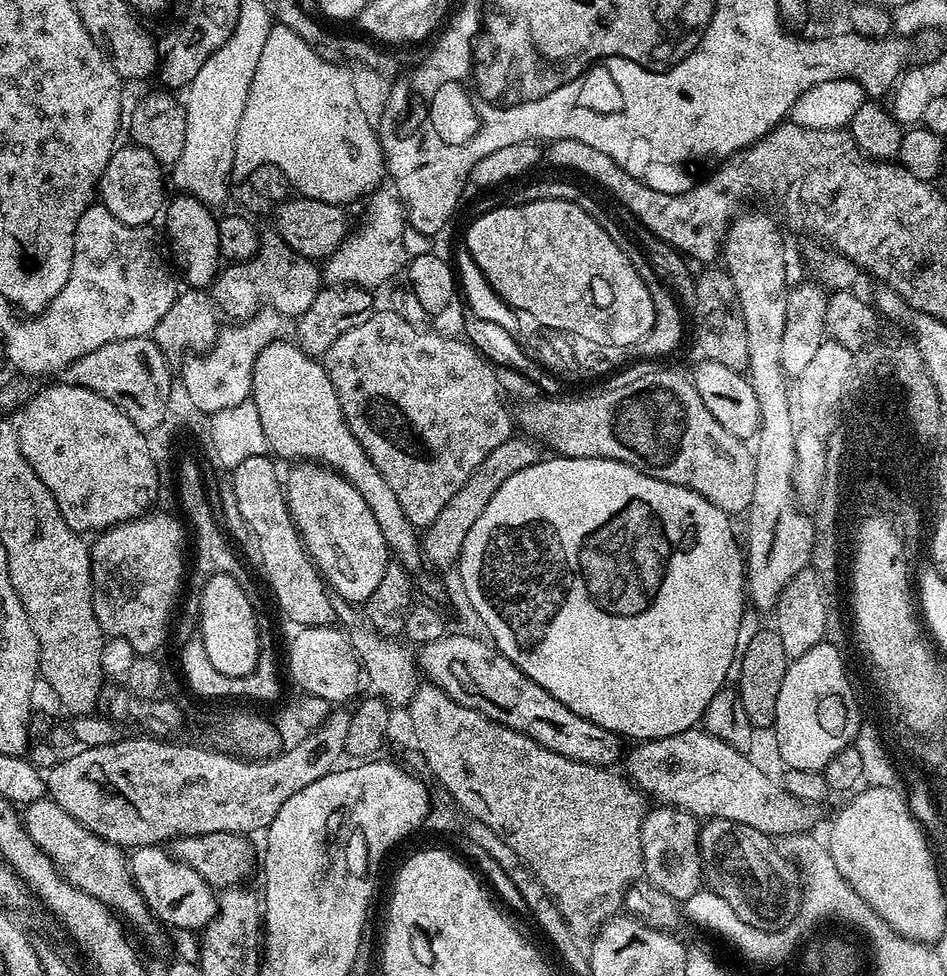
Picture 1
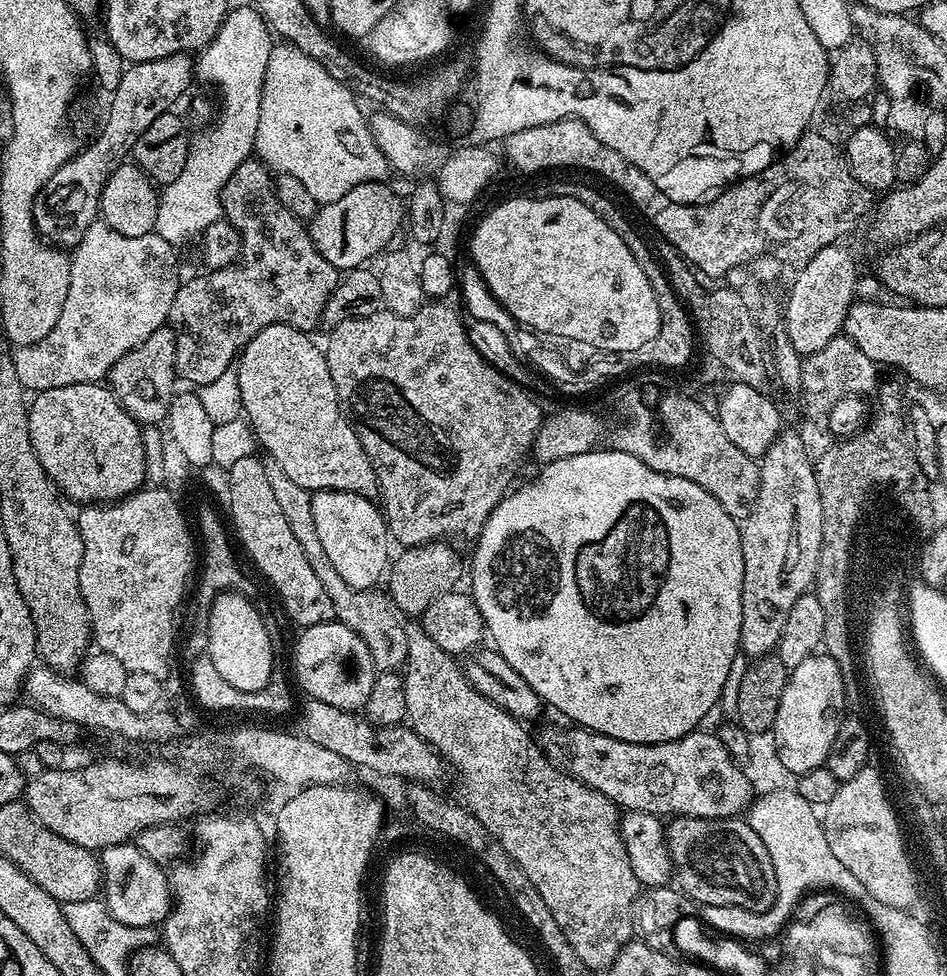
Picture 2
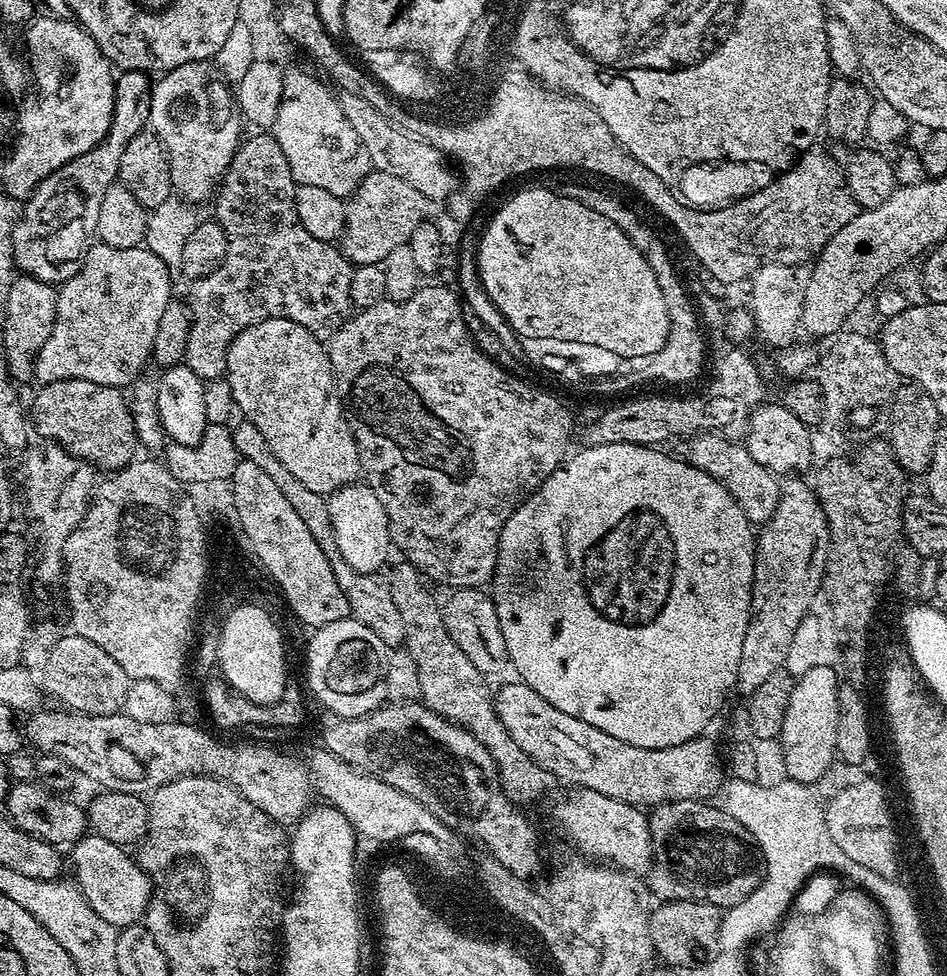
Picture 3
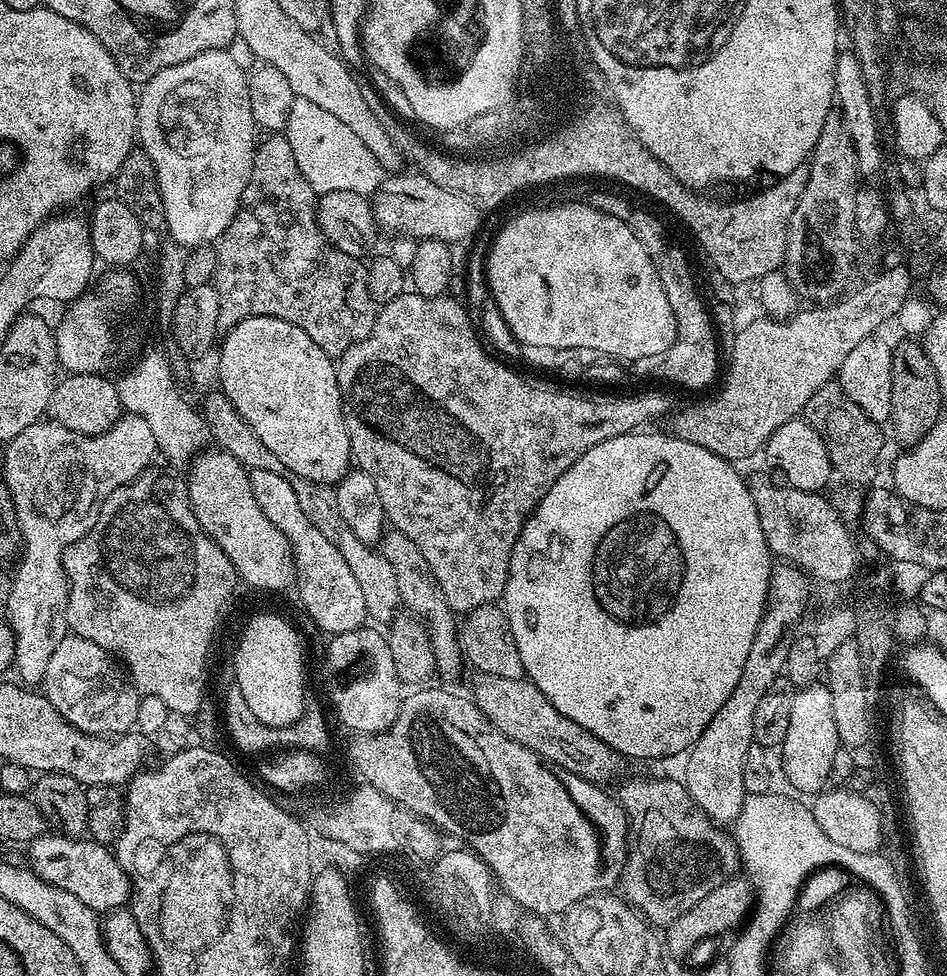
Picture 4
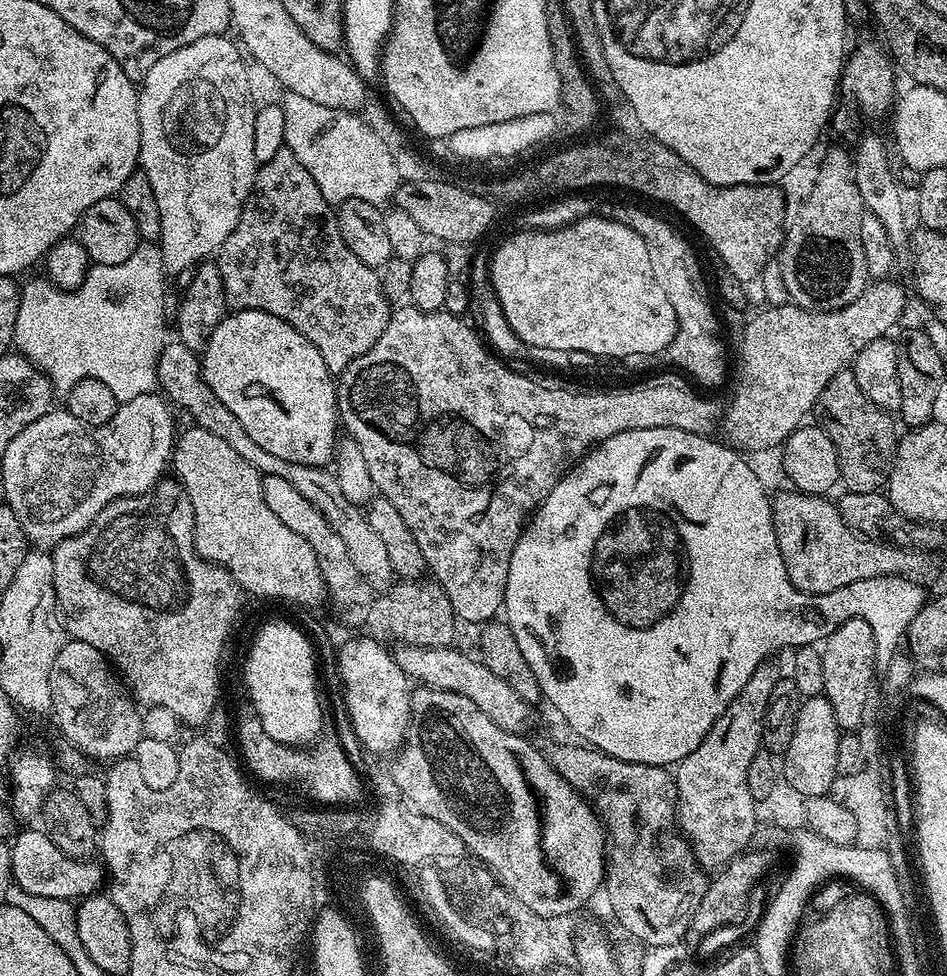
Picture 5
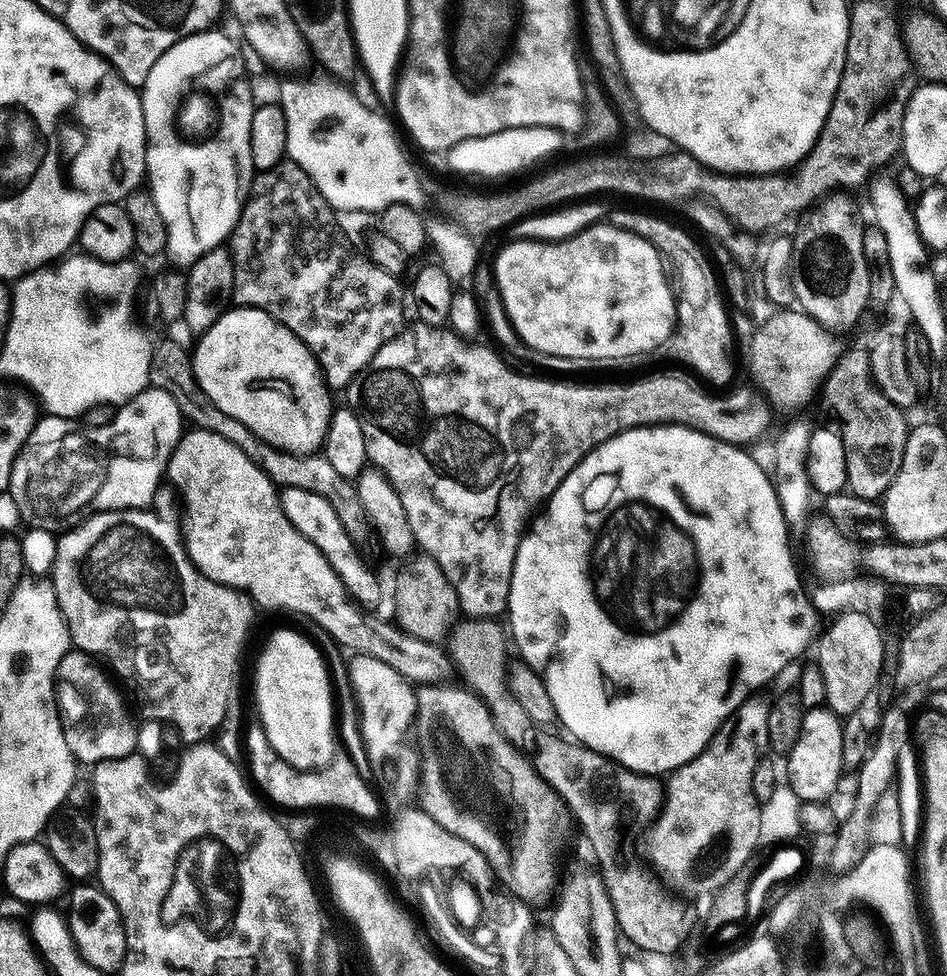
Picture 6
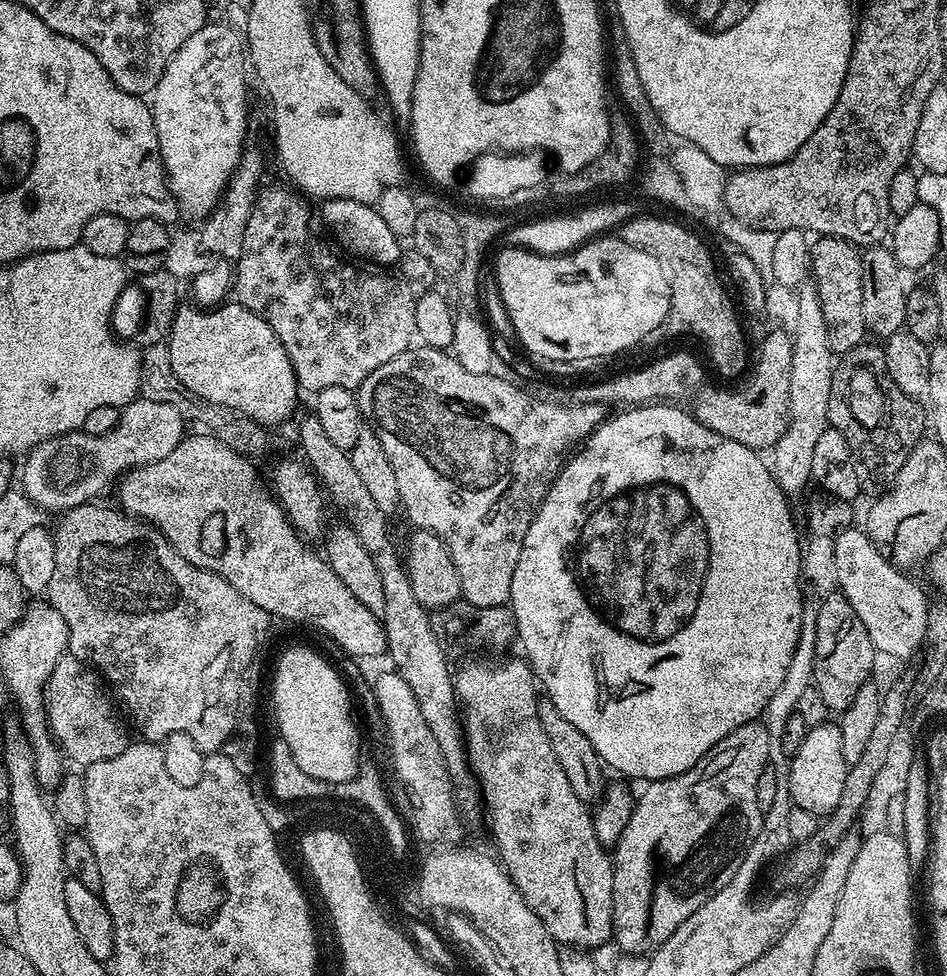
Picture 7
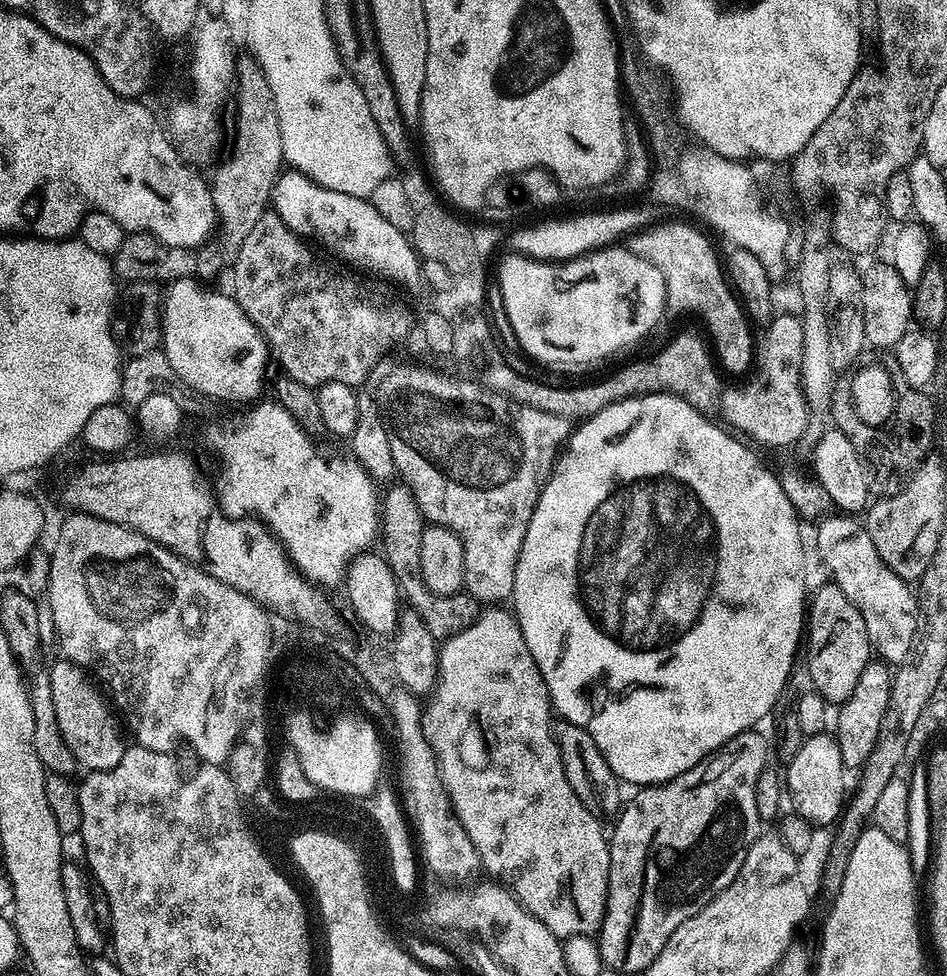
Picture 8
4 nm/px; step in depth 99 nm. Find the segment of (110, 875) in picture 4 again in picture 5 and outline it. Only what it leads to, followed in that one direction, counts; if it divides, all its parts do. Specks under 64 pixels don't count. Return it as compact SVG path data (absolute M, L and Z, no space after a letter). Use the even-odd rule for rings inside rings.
M43 830L37 832L21 831L19 835L11 841L10 851L12 853L12 875L15 887L26 890L28 894L38 894L44 898L62 898L73 902L83 901L86 896L95 896L105 887L106 872L99 863L95 864L95 859L81 858L79 856L69 856L48 837L48 833Z

